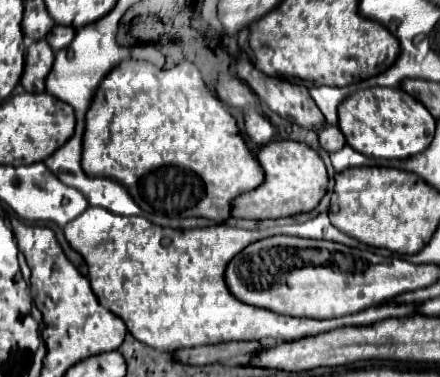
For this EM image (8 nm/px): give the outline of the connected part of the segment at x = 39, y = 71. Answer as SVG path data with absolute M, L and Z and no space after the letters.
M42 39L30 45L26 55L26 67L22 73L22 87L26 91L44 91L44 79L54 63L54 51L50 51L50 45Z

